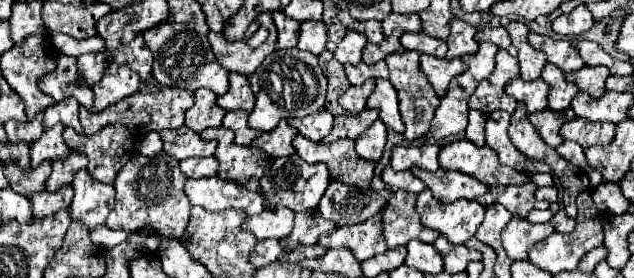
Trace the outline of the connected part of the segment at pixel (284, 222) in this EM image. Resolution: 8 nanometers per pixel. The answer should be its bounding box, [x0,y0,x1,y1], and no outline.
[243,207,293,241]

